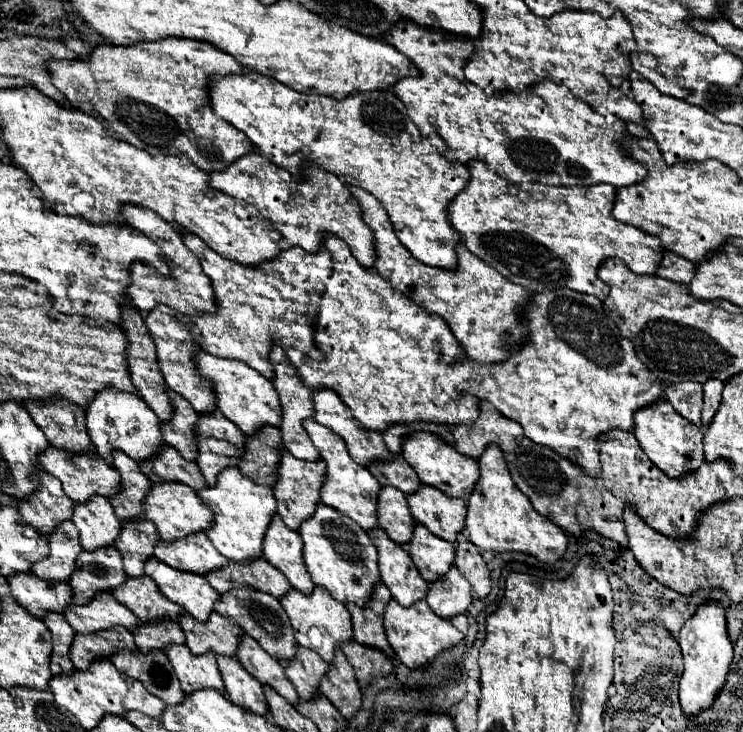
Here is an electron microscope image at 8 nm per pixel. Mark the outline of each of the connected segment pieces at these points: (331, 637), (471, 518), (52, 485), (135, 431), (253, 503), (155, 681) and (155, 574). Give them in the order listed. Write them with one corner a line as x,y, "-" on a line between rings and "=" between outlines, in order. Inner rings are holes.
315,586
311,596
291,588
289,594
281,600
281,606
283,606
283,610
287,612
287,616
291,620
291,626
293,626
293,632
295,632
295,638
297,638
299,646
315,650
327,664
333,662
335,648
339,648
347,640
353,640
353,626
351,626
349,610
343,604
331,600
327,590
323,590
319,586
=
489,446
485,454
477,460
481,468
479,486
483,492
473,492
467,504
467,536
479,550
491,550
491,552
525,552
535,556
537,560
545,564
555,564
559,558
563,558
567,550
567,536
565,532
543,518
531,502
527,502
527,496
511,482
511,474
507,470
507,464
503,462
503,452
495,446
=
41,470
37,478
41,480
41,488
29,500
17,502
17,508
29,526
49,536
51,530
59,526
59,522
71,520
71,510
75,508
75,502
67,498
61,482
55,476
=
105,388
95,396
95,400
89,404
85,414
87,414
87,430
97,448
97,454
103,456
111,466
113,466
111,450
123,450
129,458
141,462
143,458
151,458
151,454
155,454
159,446
163,446
163,438
159,438
161,420
139,396
=
227,468
217,476
217,486
201,490
199,498
215,514
215,524
207,530
207,538
225,558
247,564
263,556
263,538
275,516
275,496
269,486
251,482
237,468
=
139,650
119,652
117,656
111,658
111,662
121,674
127,674
129,678
143,682
143,686
163,702
167,704
183,702
185,694
179,686
179,680
175,678
173,666
165,656
165,652
161,650
153,650
153,654
141,654
=
157,558
145,562
145,574
155,580
169,600
181,604
199,622
207,622
215,602
221,598
203,576
175,570

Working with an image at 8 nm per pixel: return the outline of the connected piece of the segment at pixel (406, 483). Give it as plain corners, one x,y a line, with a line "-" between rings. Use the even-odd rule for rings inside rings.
395,456
393,462
369,464
369,472
379,480
381,486
393,486
403,494
413,494
421,486
415,470
399,456

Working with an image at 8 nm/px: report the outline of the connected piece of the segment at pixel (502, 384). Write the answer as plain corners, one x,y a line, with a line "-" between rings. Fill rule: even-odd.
563,288
535,294
529,304
523,320
529,328
529,342
517,348
509,360
479,364
465,358
463,362
443,366
439,382
447,390
451,388
455,396
471,394
479,400
489,400
503,416
519,422
529,440
555,450
561,458
579,464
587,476
597,478
601,474
597,438
615,428
633,432
633,414
663,398
663,382
643,366
633,342
621,336
617,324
605,314
603,302
595,296

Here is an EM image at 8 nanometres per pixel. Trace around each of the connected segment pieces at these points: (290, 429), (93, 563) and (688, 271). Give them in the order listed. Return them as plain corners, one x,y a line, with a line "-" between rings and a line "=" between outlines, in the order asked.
283,376
273,380
283,408
283,424
281,434
285,448
301,460
315,462
321,460
319,452
315,450
313,442
309,440
307,432
303,430
303,420
313,418
315,408
311,402
311,390
301,382
301,378
295,376
=
107,546
95,552
81,552
79,566
69,580
69,586
75,592
75,604
83,606
83,602
89,602
103,590
113,592
127,578
119,550
115,550
115,546
=
665,252
665,258
661,260
661,266
657,268
657,276
689,284
691,278
693,278
693,274
695,274
695,268
697,268
697,264
689,262
687,258
683,260
679,254

